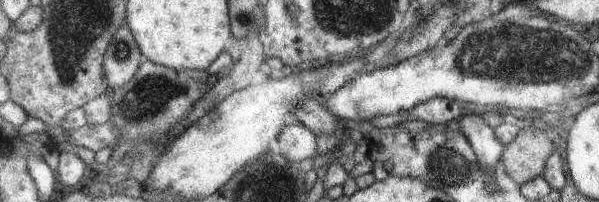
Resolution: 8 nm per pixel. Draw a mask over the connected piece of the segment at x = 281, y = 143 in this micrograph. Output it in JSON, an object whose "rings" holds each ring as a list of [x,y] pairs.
{"rings":[[[290,122],[271,144],[270,150],[282,154],[293,163],[300,163],[316,152],[316,135],[303,124]]]}

